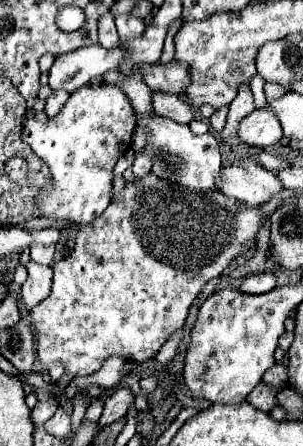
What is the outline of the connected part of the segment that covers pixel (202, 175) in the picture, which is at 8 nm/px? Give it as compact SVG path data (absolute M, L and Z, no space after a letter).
M145 117L141 121L151 137L145 147L145 151L155 151L155 167L153 173L161 179L179 183L191 191L213 191L215 187L215 175L219 175L221 169L221 153L219 153L219 141L215 139L213 133L205 135L193 135L189 127L183 127L175 121L169 121L167 117Z

